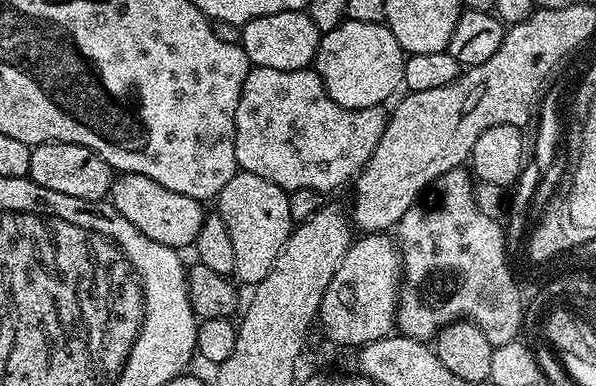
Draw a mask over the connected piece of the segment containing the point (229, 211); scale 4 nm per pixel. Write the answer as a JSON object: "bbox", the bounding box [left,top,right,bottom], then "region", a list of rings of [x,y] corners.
{"bbox":[214,171,294,287],"region":[[[238,171],[230,183],[222,187],[214,205],[215,212],[226,223],[226,231],[230,231],[230,240],[234,242],[235,280],[245,281],[248,287],[255,287],[262,279],[266,279],[266,275],[270,275],[270,267],[274,267],[274,259],[278,259],[278,251],[282,251],[294,228],[288,193],[270,183],[270,179],[262,179],[262,175]]]}

